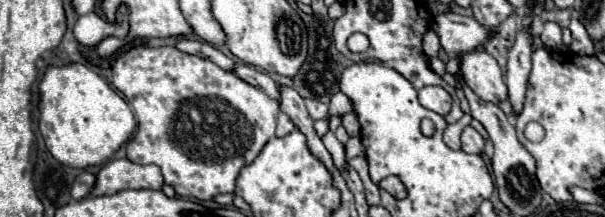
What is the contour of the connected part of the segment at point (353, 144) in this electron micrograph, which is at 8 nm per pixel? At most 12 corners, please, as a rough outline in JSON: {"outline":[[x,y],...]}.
{"outline":[[351,137],[345,144],[347,161],[365,153],[359,137]]}

